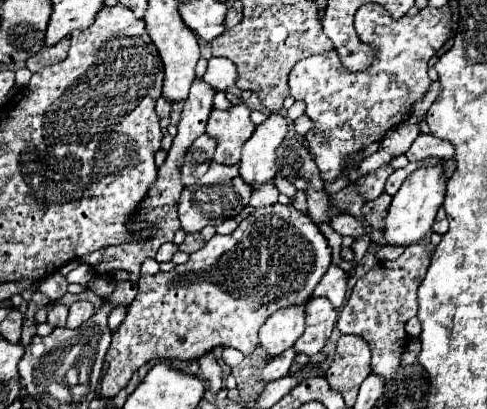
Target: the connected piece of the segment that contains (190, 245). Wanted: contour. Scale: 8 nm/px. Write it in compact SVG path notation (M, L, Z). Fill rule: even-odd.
M204 227L200 233L190 233L186 235L184 243L180 245L180 251L186 251L186 253L194 253L196 249L200 249L212 235L216 233L214 227Z

